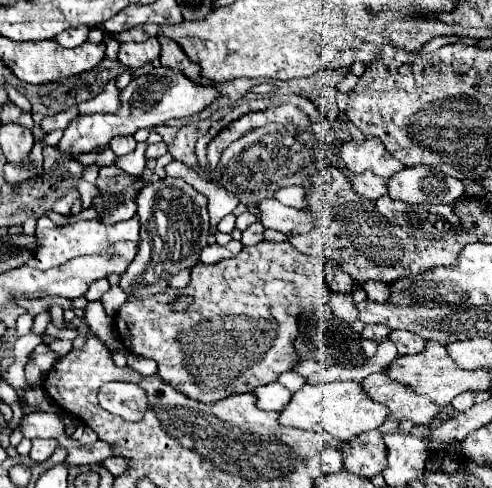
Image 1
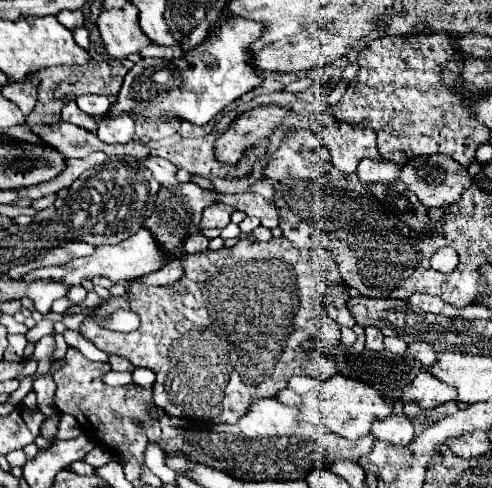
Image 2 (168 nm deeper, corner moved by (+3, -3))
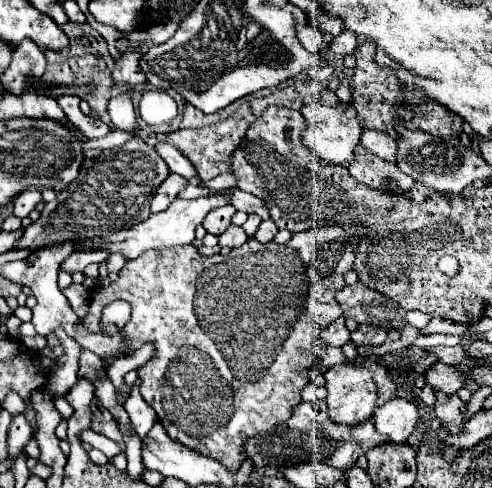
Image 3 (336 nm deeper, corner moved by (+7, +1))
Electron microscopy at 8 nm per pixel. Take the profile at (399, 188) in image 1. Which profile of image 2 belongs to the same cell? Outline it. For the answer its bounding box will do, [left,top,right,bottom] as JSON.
[401,153,473,207]

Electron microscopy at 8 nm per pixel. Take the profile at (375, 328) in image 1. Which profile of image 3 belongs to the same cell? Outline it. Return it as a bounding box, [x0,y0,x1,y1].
[351,325,387,347]

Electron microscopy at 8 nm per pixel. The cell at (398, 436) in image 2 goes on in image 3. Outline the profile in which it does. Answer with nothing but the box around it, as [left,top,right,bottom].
[373,397,419,441]

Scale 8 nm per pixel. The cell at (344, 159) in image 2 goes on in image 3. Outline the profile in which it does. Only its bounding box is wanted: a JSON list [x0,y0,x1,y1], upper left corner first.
[301,77,361,165]

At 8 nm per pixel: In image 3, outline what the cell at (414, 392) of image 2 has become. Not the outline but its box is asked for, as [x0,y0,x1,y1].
[425,363,467,395]

